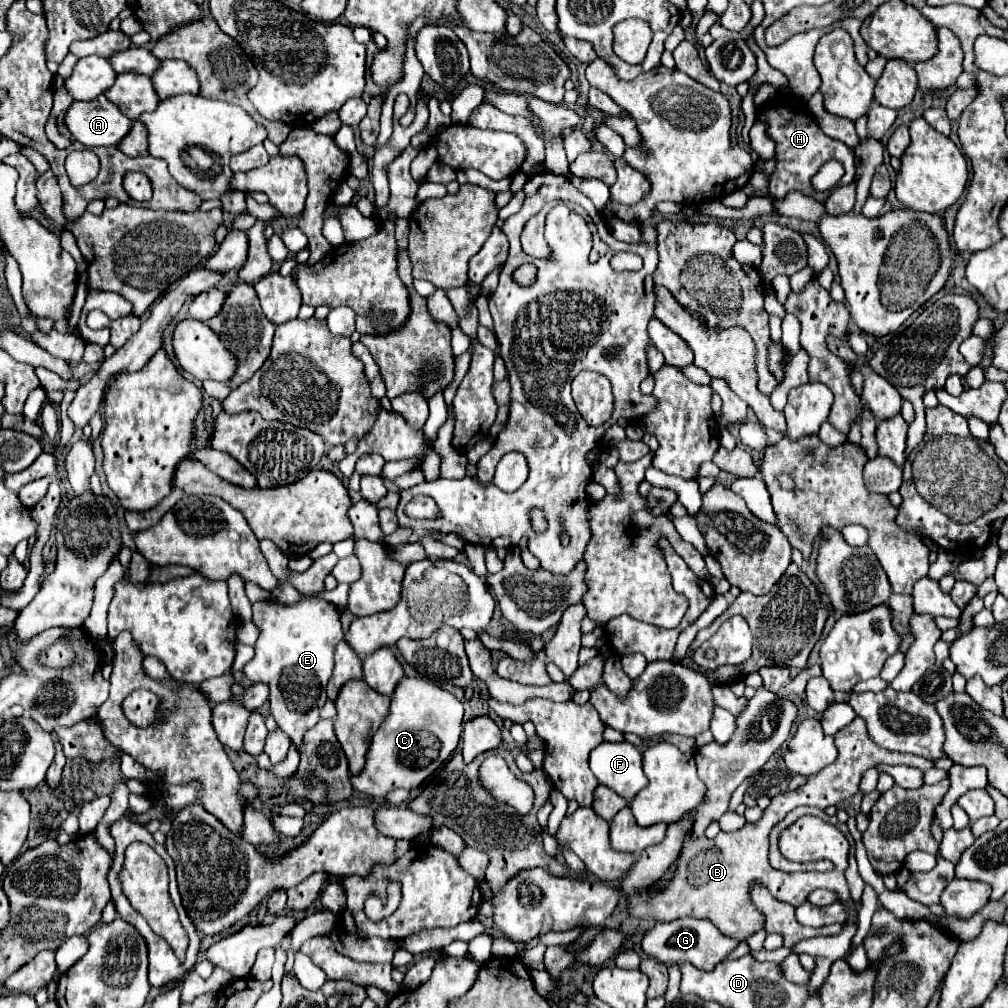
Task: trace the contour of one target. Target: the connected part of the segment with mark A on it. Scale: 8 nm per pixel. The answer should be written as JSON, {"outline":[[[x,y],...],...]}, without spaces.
{"outline":[[[104,96],[90,102],[72,102],[64,122],[72,136],[86,146],[114,146],[132,126],[132,120]]]}

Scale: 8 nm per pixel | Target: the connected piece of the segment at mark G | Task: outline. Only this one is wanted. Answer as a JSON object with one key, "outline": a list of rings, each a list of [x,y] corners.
{"outline":[[[696,918],[660,922],[654,928],[650,928],[642,940],[642,950],[646,956],[656,958],[658,962],[668,964],[668,966],[674,962],[690,962],[700,970],[714,970],[714,966],[720,964],[722,960],[726,960],[726,956],[736,946],[738,946],[738,942],[734,938],[724,938],[724,934],[720,934],[716,930],[716,926],[712,926],[712,922],[696,920]]]}

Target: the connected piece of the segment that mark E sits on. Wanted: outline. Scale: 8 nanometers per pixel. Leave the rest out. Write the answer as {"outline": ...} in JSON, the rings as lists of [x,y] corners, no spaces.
{"outline":[[[304,598],[296,606],[284,606],[276,600],[262,600],[252,604],[254,616],[252,622],[258,626],[260,636],[254,644],[254,658],[244,666],[246,678],[250,678],[254,684],[264,682],[270,688],[268,702],[272,704],[272,714],[276,718],[276,724],[282,726],[282,730],[300,746],[302,736],[308,728],[312,728],[320,720],[320,708],[326,702],[326,684],[332,674],[334,666],[334,646],[344,638],[342,624],[338,610],[332,602],[328,600],[314,600],[314,598]]]}

